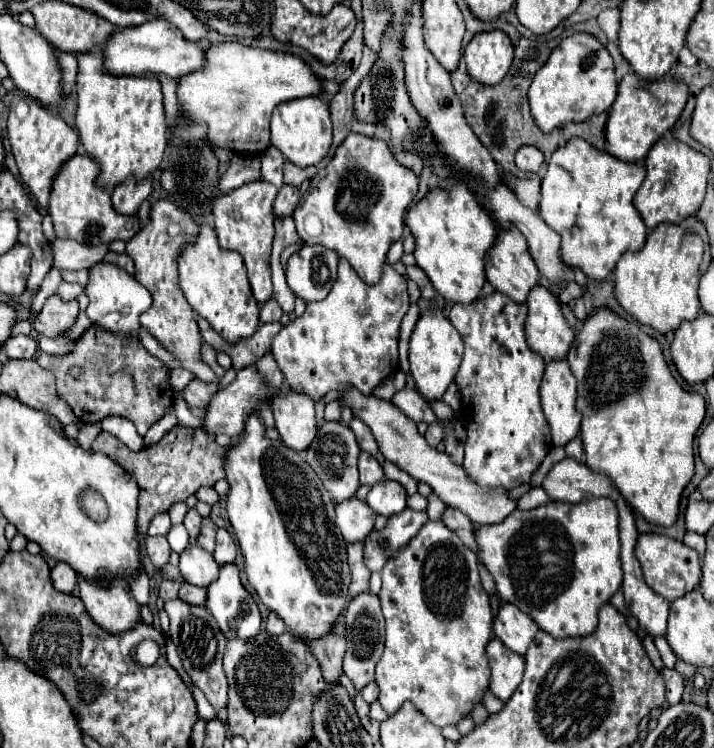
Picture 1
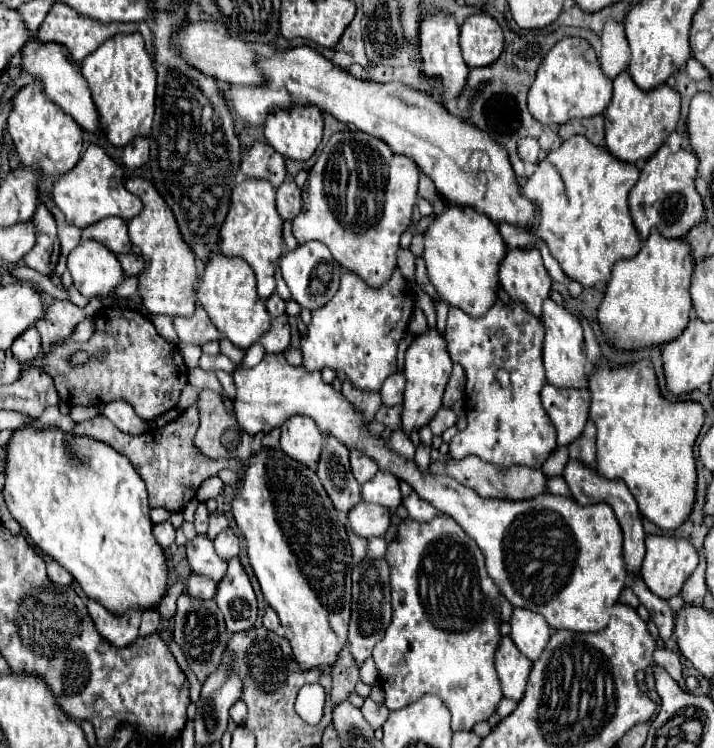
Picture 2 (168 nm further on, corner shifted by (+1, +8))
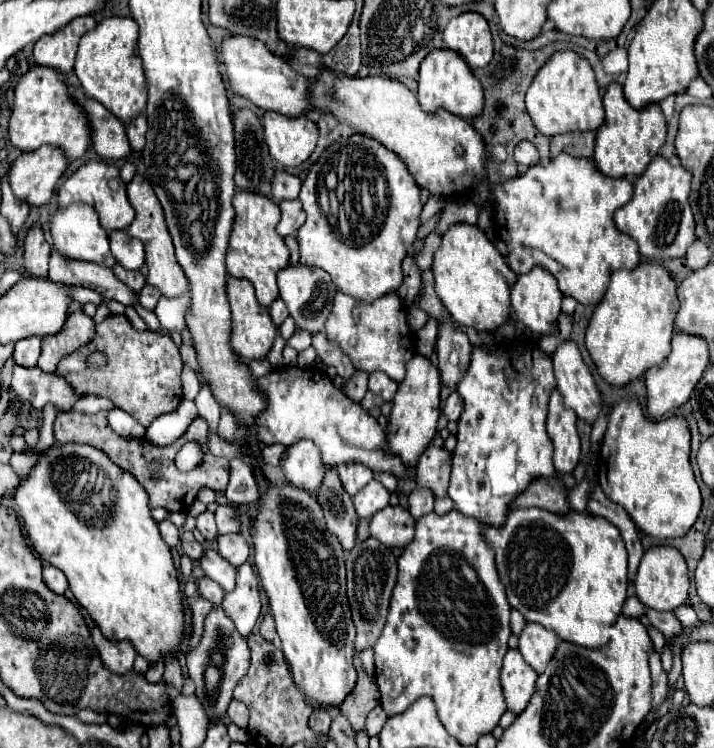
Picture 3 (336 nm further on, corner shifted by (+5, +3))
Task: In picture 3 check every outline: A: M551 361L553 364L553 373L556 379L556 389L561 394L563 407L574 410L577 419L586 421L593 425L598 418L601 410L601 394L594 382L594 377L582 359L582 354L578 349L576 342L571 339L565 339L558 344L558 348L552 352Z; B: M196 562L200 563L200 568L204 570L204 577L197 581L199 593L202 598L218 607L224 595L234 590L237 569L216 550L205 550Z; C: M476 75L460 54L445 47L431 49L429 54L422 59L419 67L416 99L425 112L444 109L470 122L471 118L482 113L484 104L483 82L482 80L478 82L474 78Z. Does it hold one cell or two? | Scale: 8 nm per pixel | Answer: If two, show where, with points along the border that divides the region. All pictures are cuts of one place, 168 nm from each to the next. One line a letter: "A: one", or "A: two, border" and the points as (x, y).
A: one
B: two, border (204, 576), (206, 575), (213, 579), (227, 592)
C: one

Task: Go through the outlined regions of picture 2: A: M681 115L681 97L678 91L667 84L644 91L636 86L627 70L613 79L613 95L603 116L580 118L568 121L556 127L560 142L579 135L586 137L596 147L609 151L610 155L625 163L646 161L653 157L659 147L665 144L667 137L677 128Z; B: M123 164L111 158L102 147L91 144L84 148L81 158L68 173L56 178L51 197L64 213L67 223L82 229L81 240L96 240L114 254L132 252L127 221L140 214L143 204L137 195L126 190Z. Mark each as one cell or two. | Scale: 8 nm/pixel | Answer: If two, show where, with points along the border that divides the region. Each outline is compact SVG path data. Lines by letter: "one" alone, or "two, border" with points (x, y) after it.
A: two, border (603, 116), (604, 132), (605, 147)
B: two, border (126, 221), (117, 216), (107, 216), (95, 223), (89, 224), (83, 230)

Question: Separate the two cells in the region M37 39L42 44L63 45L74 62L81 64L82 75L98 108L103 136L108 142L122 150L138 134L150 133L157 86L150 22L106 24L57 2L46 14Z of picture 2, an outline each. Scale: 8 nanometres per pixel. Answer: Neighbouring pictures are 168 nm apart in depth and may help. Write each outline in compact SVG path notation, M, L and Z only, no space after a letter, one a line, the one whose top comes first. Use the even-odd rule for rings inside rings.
M57 2L50 8L50 12L46 14L44 22L42 22L40 29L38 29L37 39L39 39L42 44L56 43L58 45L63 45L63 47L66 47L67 52L70 52L70 56L74 62L81 64L87 55L94 52L94 50L101 45L102 42L106 41L106 39L109 39L111 35L135 32L140 32L140 34L142 34L146 49L150 52L150 55L153 56L154 46L150 22L137 21L106 24L106 22L98 21L88 15L83 15L62 2Z
M140 32L111 35L81 62L81 72L98 108L103 136L123 149L138 134L147 136L155 114L157 73Z

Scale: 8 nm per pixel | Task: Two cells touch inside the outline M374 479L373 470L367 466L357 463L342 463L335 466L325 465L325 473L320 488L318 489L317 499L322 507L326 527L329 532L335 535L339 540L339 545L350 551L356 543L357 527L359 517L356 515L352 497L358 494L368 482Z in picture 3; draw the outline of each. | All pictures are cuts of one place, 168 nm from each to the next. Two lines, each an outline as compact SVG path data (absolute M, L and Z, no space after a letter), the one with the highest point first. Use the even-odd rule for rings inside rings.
M342 463L336 465L336 471L346 489L346 493L354 497L368 482L374 479L373 470L357 463Z
M325 465L317 499L329 532L338 538L339 545L346 552L350 551L356 543L359 517L356 515L352 497L346 493L335 466Z

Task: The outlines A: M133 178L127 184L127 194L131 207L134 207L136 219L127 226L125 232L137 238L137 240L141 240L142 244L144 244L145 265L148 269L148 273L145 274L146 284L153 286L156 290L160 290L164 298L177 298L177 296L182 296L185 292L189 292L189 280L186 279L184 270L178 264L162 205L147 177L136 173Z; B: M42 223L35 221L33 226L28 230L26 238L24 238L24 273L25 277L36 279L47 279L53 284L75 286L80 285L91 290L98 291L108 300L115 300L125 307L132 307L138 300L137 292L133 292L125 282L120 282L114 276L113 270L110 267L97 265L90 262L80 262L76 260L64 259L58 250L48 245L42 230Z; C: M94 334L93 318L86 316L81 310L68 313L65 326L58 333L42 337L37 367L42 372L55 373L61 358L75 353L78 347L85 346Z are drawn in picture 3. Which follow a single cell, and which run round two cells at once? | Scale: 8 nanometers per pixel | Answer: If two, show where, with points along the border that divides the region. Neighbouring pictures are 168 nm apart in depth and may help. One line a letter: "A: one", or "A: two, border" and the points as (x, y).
A: one
B: two, border (51, 249), (48, 264), (47, 278)
C: one

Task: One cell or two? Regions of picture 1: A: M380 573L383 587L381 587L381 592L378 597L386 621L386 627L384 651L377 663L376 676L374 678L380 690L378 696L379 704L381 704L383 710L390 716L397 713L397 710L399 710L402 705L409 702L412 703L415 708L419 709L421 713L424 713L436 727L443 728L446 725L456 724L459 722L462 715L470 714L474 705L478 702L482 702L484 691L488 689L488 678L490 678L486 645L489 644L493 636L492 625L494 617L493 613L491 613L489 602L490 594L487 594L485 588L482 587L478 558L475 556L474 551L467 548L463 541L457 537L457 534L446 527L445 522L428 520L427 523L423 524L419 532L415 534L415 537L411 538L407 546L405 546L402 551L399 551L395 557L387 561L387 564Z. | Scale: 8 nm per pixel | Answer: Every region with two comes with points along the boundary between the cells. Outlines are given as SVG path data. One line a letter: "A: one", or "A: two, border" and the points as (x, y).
A: one

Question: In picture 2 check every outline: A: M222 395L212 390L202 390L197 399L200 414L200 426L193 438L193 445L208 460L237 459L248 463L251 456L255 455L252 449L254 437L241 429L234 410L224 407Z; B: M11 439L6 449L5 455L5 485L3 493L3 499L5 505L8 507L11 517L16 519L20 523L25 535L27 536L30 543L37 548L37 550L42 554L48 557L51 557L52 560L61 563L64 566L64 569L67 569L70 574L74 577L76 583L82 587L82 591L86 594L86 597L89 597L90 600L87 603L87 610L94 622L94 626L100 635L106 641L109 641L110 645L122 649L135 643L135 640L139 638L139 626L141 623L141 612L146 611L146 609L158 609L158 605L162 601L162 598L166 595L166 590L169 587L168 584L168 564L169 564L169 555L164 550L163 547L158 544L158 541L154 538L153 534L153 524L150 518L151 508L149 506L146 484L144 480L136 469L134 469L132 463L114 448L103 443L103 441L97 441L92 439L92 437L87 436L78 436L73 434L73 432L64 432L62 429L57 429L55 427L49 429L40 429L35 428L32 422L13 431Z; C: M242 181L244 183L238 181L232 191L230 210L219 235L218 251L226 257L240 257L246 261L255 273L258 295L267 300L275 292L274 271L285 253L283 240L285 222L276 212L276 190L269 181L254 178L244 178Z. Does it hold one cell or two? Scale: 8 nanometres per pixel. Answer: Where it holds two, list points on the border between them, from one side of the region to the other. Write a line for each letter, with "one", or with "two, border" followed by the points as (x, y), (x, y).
A: one
B: two, border (90, 600), (99, 602), (117, 615), (122, 615), (129, 609), (137, 609), (140, 612)
C: one

